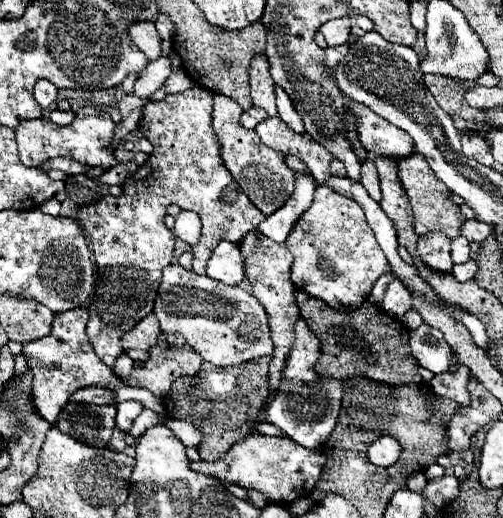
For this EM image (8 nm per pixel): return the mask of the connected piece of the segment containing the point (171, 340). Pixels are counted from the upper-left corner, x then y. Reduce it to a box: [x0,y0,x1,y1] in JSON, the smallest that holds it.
[121,332,203,396]

